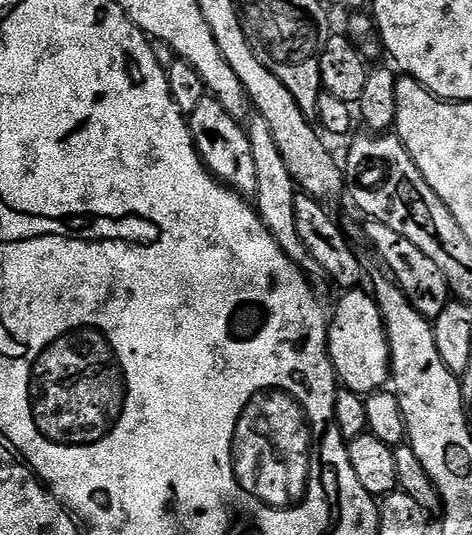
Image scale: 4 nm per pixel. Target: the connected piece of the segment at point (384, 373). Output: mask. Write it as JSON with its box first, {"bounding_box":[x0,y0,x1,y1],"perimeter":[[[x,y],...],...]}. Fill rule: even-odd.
{"bounding_box":[327,289,391,397],"perimeter":[[[347,289],[342,292],[339,304],[329,315],[327,328],[327,351],[331,354],[331,364],[335,367],[338,382],[344,388],[364,397],[382,391],[388,386],[391,378],[391,350],[387,344],[387,330],[383,324],[383,315],[379,311],[374,294],[363,292],[363,289]]]}

